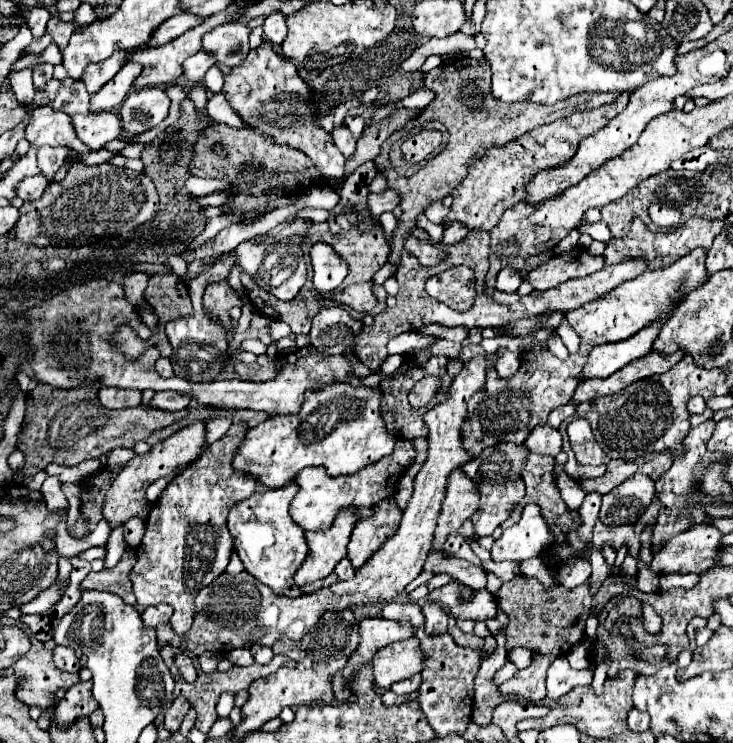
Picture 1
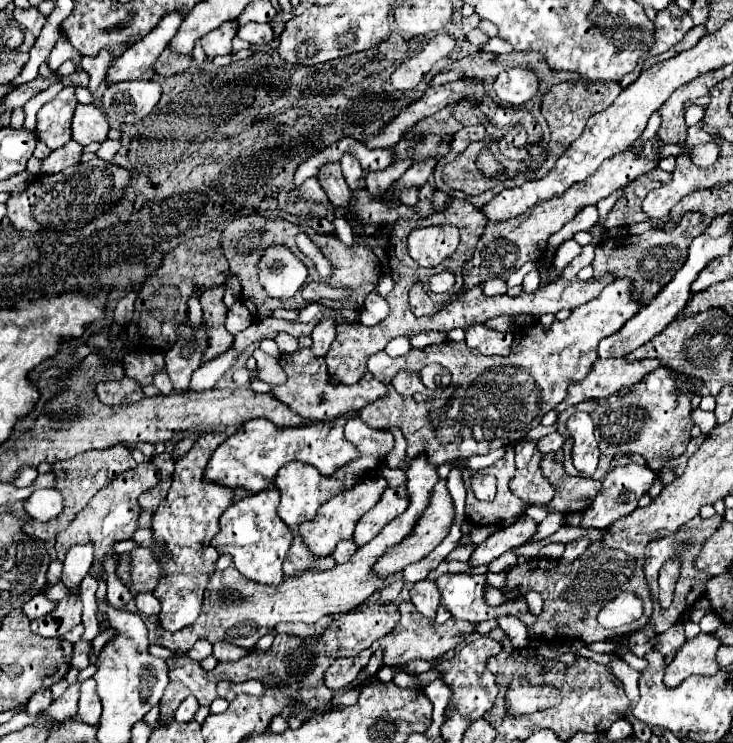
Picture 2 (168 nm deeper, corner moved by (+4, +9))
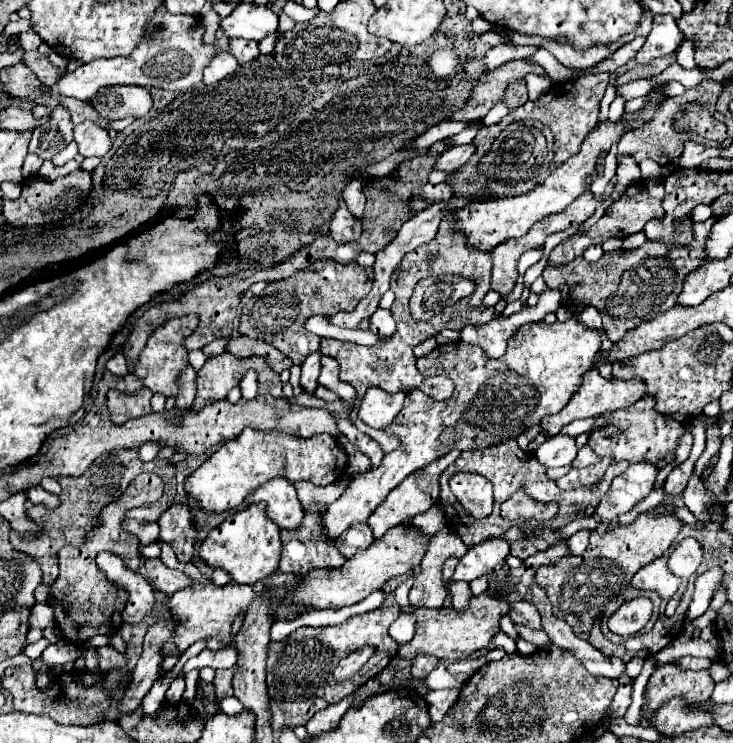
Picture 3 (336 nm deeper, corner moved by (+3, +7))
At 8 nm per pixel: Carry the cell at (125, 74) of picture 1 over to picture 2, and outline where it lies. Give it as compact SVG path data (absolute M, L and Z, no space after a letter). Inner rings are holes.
M172 11L172 13L162 15L160 23L146 37L142 37L134 47L130 47L130 51L126 51L120 59L112 63L110 75L106 79L110 83L152 79L150 63L154 63L154 59L158 59L158 55L166 49L166 45L176 35L184 17L186 17L184 11Z

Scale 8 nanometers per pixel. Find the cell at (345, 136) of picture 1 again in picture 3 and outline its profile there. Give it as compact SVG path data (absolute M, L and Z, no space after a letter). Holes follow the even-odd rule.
M353 177L347 187L343 189L343 199L347 203L347 207L351 209L351 213L361 219L363 215L363 207L365 207L365 197L363 197L363 179L361 177Z

